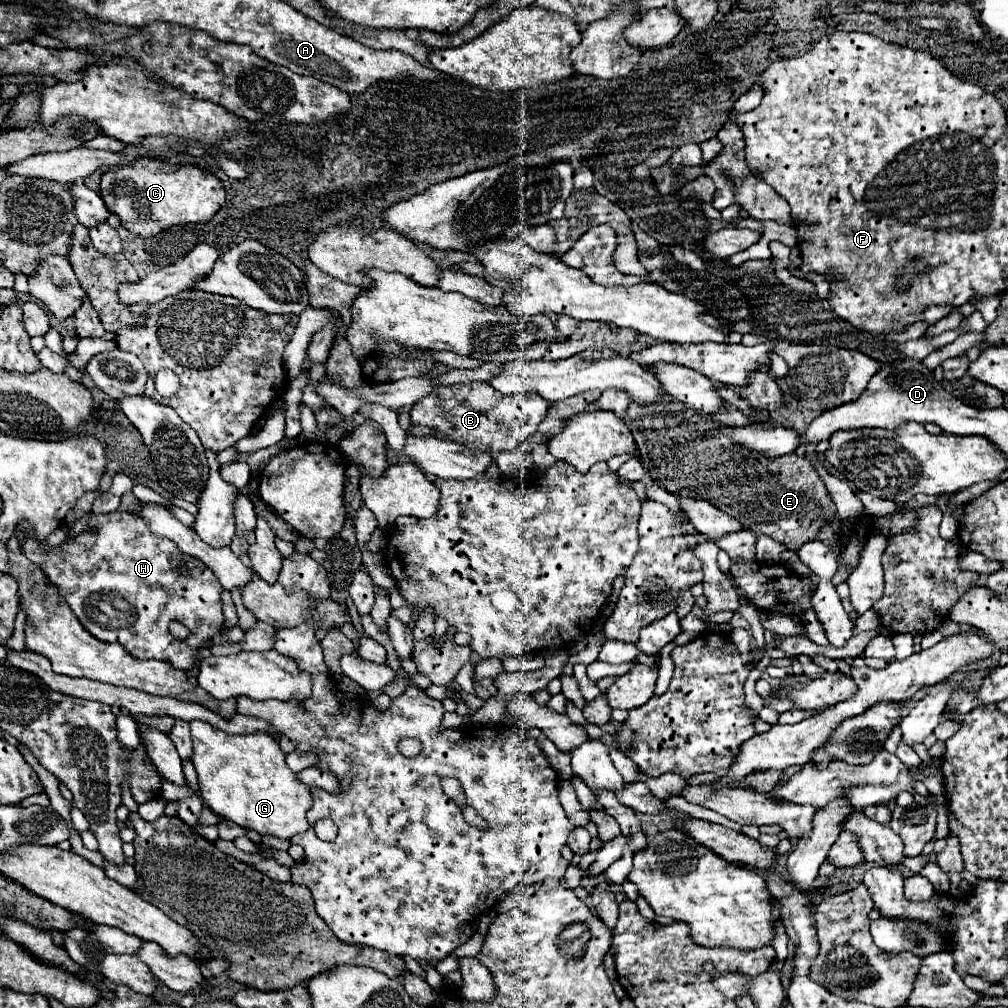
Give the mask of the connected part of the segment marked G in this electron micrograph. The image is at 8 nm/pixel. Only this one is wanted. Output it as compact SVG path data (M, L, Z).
M191 721L189 725L191 725L191 739L193 739L193 757L191 757L191 761L193 761L195 771L197 771L197 777L199 777L199 793L201 793L201 799L205 801L205 805L207 805L215 815L219 815L219 817L223 817L223 819L229 819L229 821L233 821L233 823L237 823L237 825L241 825L241 827L253 829L253 831L257 831L257 833L269 833L269 835L283 837L283 839L291 839L293 835L305 833L305 829L309 829L309 823L307 823L307 817L305 817L305 813L307 813L307 809L309 809L309 805L311 805L309 787L307 787L305 783L301 783L301 781L297 779L297 775L287 767L287 763L285 763L285 753L281 751L279 743L273 741L273 737L269 737L267 733L229 735L229 733L225 733L225 731L221 731L221 729L215 729L213 725L209 725L209 723L205 723L205 721Z

